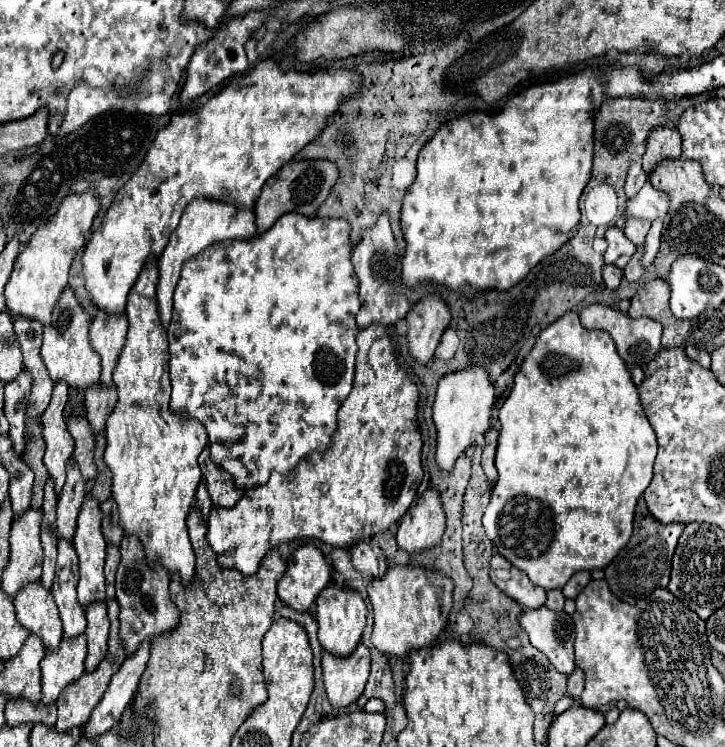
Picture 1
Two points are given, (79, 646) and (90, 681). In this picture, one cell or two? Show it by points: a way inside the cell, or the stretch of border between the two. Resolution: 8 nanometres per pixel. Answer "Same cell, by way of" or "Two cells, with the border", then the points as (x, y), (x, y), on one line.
Two cells, with the border (56, 702), (61, 692), (69, 684), (80, 679), (86, 671)

